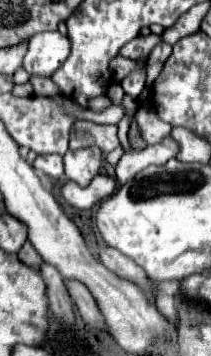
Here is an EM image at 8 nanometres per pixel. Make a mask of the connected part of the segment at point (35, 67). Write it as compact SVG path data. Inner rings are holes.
M46 31L30 37L28 53L24 57L24 69L30 75L50 77L68 57L70 39L58 31Z

